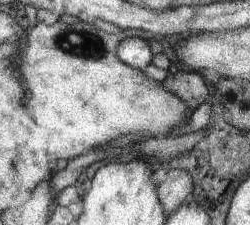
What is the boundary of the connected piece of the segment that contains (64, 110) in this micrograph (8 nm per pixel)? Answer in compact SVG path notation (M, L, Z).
M58 20L53 25L38 22L28 31L26 49L22 51L18 69L22 69L22 79L32 93L29 98L31 113L38 125L42 125L48 135L46 144L50 145L50 161L57 159L69 160L92 150L98 145L104 145L122 135L145 136L146 138L159 138L171 133L189 121L187 105L176 95L163 88L161 82L148 78L138 68L126 65L115 52L118 43L127 37L154 39L162 43L163 39L173 46L174 43L194 35L202 35L203 30L186 31L178 35L154 35L142 29L128 29L126 33L108 34L99 30L91 22L77 22L71 25L60 23Z

